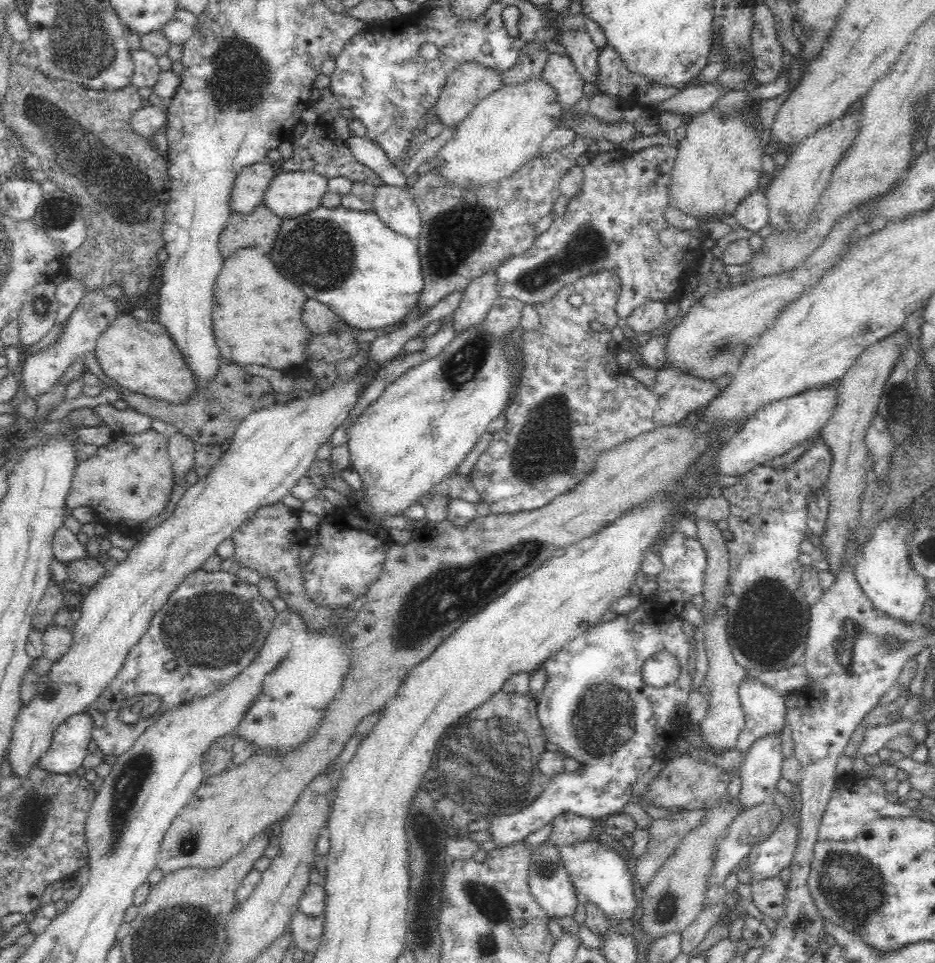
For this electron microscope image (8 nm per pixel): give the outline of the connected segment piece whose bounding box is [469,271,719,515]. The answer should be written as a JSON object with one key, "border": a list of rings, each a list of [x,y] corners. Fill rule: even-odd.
{"border":[[[602,271],[584,276],[565,284],[551,299],[535,305],[540,319],[537,331],[522,329],[517,334],[516,344],[522,355],[517,360],[522,363],[522,373],[518,376],[520,381],[514,398],[506,408],[505,426],[493,434],[490,446],[482,452],[469,474],[472,486],[492,513],[519,513],[546,506],[556,496],[570,492],[580,484],[603,452],[655,428],[687,421],[719,393],[713,381],[669,367],[658,369],[658,378],[649,390],[618,365],[616,357],[621,346],[614,341],[610,329],[617,326],[619,319],[615,308],[620,293],[621,282],[617,274]],[[572,294],[581,294],[583,304],[574,307],[568,303]],[[593,320],[603,324],[605,330],[593,330],[590,327]]]}

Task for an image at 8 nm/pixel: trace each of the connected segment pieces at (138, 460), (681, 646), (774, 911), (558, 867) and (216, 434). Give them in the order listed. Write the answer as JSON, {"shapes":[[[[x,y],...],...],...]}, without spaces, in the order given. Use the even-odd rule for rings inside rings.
{"shapes":[[[[150,427],[141,433],[116,436],[106,446],[98,447],[88,459],[79,459],[65,503],[72,509],[90,506],[106,524],[124,535],[135,536],[149,518],[162,512],[172,494],[173,484],[168,433],[158,433]]],[[[674,530],[670,536],[662,536],[662,539],[658,542],[656,547],[659,548],[657,554],[664,564],[664,570],[662,570],[658,576],[652,578],[657,583],[658,595],[652,600],[643,598],[642,605],[634,610],[634,612],[618,615],[616,618],[614,618],[614,620],[610,620],[610,622],[601,621],[597,626],[594,626],[587,632],[584,632],[584,634],[576,636],[574,640],[570,640],[568,644],[564,645],[564,648],[560,648],[556,654],[552,654],[552,656],[548,657],[548,660],[543,662],[543,668],[546,670],[547,682],[544,690],[541,692],[540,701],[537,704],[537,715],[539,721],[542,723],[542,728],[546,733],[546,737],[548,737],[549,747],[551,746],[552,748],[561,751],[568,757],[575,758],[579,763],[581,763],[581,767],[575,772],[564,771],[560,774],[551,776],[548,786],[540,793],[540,796],[537,796],[528,806],[523,807],[519,811],[516,811],[510,815],[490,817],[489,819],[492,822],[488,830],[492,836],[492,841],[497,845],[496,848],[507,847],[512,843],[518,843],[524,840],[526,837],[534,834],[534,832],[538,832],[538,830],[544,828],[544,826],[548,826],[555,816],[562,815],[564,813],[574,813],[578,816],[584,816],[586,818],[595,820],[596,822],[604,820],[608,815],[620,813],[623,810],[624,805],[628,802],[628,800],[630,800],[630,798],[632,798],[632,786],[636,784],[636,780],[638,780],[638,778],[641,777],[648,770],[648,768],[654,764],[654,762],[658,762],[658,760],[666,761],[666,756],[664,753],[665,748],[672,747],[675,742],[682,737],[682,731],[689,722],[686,703],[688,702],[693,681],[691,674],[688,673],[688,652],[690,647],[688,637],[682,630],[682,614],[684,612],[686,602],[692,601],[695,595],[702,594],[706,578],[706,568],[708,568],[708,556],[706,555],[706,551],[704,551],[704,546],[702,546],[697,539],[686,536],[686,533],[682,533],[680,530]],[[658,651],[666,651],[674,655],[674,657],[678,659],[678,664],[680,667],[679,678],[676,680],[676,683],[673,686],[668,686],[667,688],[662,689],[647,686],[644,683],[642,674],[643,666],[646,660],[648,660],[650,656]]],[[[778,875],[759,879],[751,886],[751,900],[754,906],[776,923],[782,920],[786,910],[784,898],[786,898],[786,885]]],[[[547,840],[535,848],[532,862],[528,868],[528,885],[536,902],[544,909],[549,917],[572,916],[576,912],[578,894],[570,882],[566,867],[559,857],[560,846],[554,846]]],[[[234,363],[222,364],[214,379],[205,388],[200,389],[190,400],[180,404],[172,404],[129,391],[110,380],[105,380],[105,383],[110,388],[118,389],[121,399],[131,409],[163,420],[171,429],[181,431],[196,444],[220,445],[222,442],[229,442],[237,426],[248,414],[276,404],[276,392],[268,380],[251,375],[244,371],[242,365]]]]}

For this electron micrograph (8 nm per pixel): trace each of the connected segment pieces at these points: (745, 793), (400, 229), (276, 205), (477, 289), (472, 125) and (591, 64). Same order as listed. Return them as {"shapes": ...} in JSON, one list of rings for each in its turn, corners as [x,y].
{"shapes":[[[[770,733],[755,740],[745,754],[740,768],[741,791],[735,799],[741,810],[768,801],[781,778],[782,739],[780,733]]],[[[375,186],[374,213],[390,230],[416,240],[422,224],[420,210],[405,187]]],[[[282,171],[268,185],[263,205],[281,219],[296,218],[321,206],[327,178],[314,171]]],[[[486,271],[465,288],[458,308],[453,312],[454,334],[479,325],[494,301],[499,297],[496,290],[497,273]]],[[[536,78],[524,84],[504,84],[492,95],[486,96],[486,98],[480,100],[480,103],[476,104],[476,107],[472,110],[472,112],[470,112],[470,114],[468,114],[468,116],[462,120],[460,124],[458,124],[454,135],[446,141],[446,144],[438,150],[435,157],[432,159],[436,162],[433,164],[433,170],[437,170],[437,172],[445,178],[446,182],[451,182],[456,186],[470,189],[475,189],[478,188],[478,186],[482,186],[482,184],[508,177],[512,174],[512,172],[516,172],[519,168],[522,168],[522,165],[526,164],[528,160],[539,154],[541,143],[546,139],[546,136],[552,130],[555,130],[558,127],[558,124],[560,124],[560,119],[564,113],[565,110],[560,107],[560,101],[557,100],[556,91],[554,91],[554,89],[552,89],[552,87],[550,87],[549,84],[542,78]]],[[[584,29],[563,30],[558,42],[566,47],[566,54],[584,82],[591,83],[591,86],[598,89],[599,49],[594,45],[590,35]]]]}

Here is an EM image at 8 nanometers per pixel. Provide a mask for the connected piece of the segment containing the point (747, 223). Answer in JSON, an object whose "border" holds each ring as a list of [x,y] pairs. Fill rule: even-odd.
{"border":[[[758,186],[751,193],[738,204],[736,214],[733,217],[740,226],[744,226],[755,233],[769,223],[769,213],[764,189]]]}

